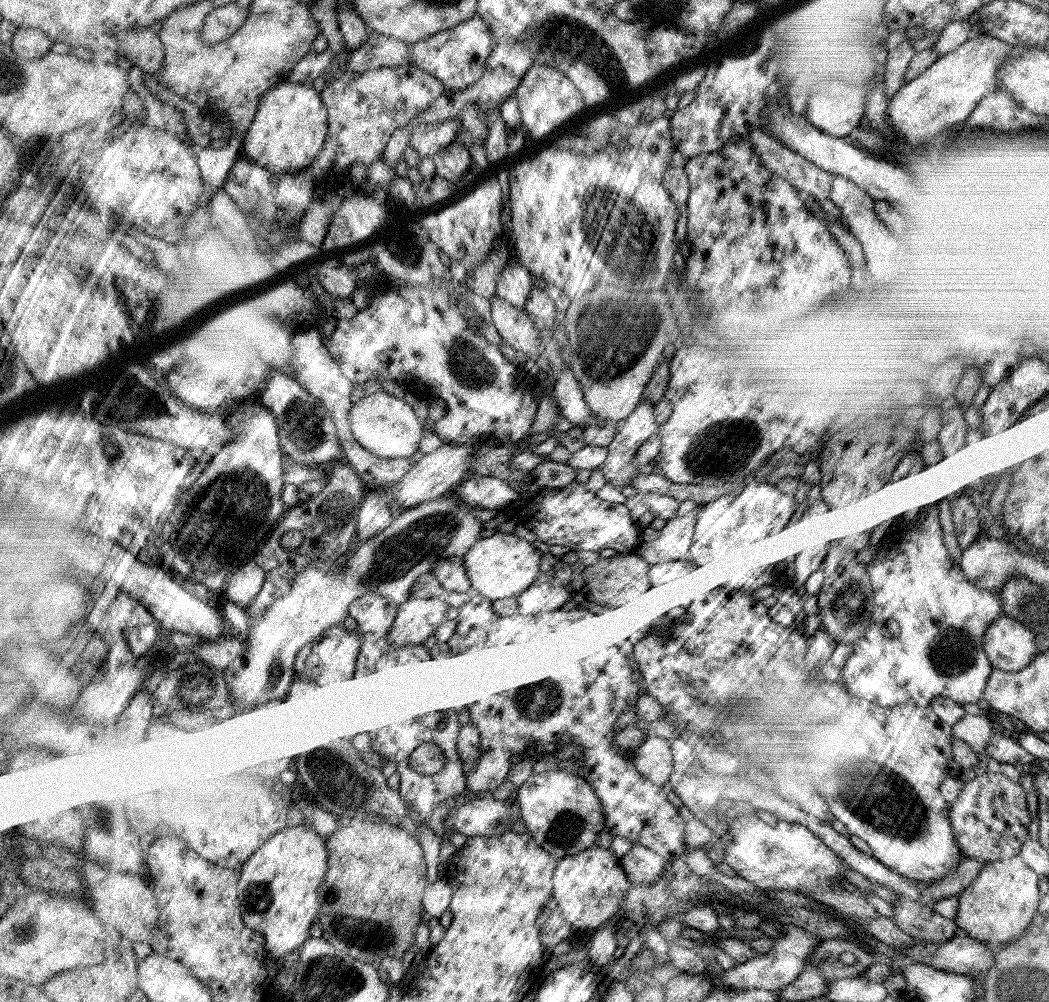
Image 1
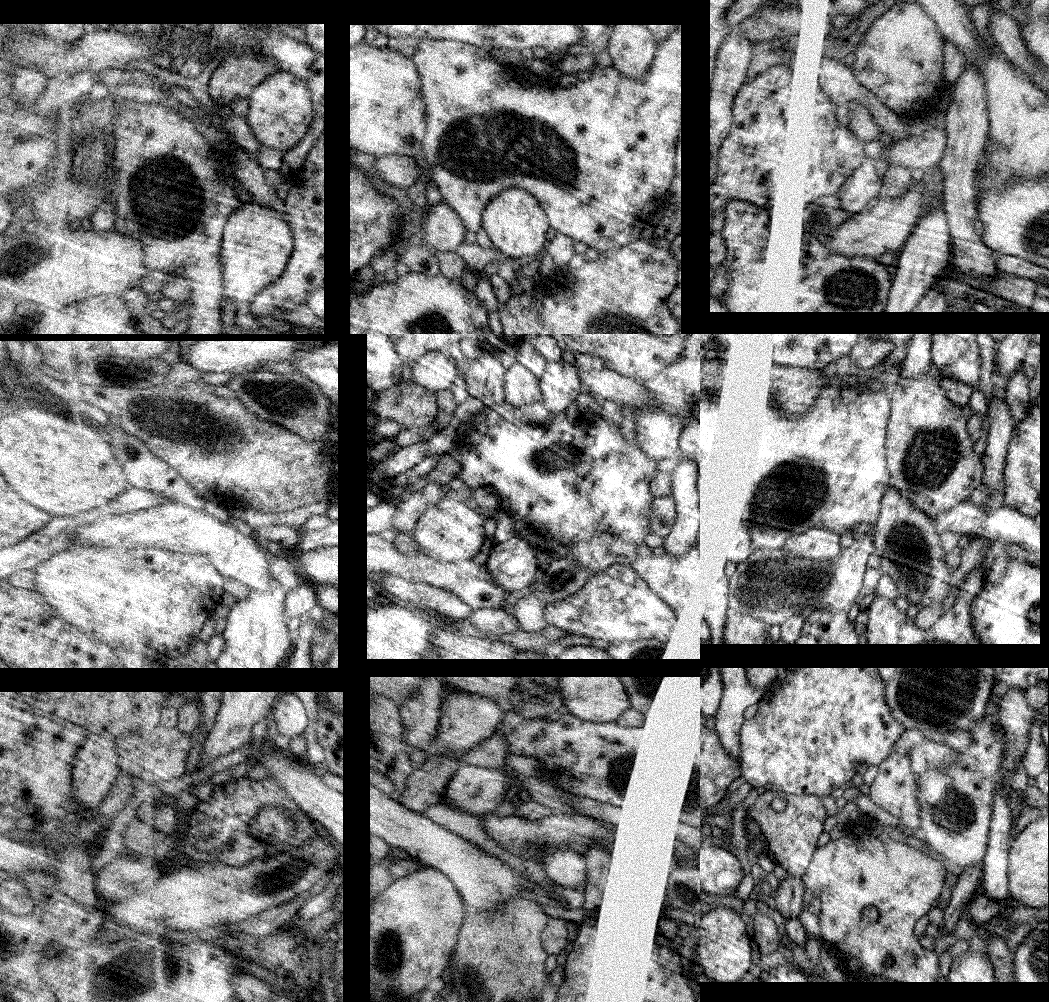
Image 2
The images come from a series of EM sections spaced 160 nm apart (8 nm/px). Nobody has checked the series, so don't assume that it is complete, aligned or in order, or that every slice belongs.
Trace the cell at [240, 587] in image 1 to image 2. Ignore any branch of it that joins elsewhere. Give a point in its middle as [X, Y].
[291, 717]

